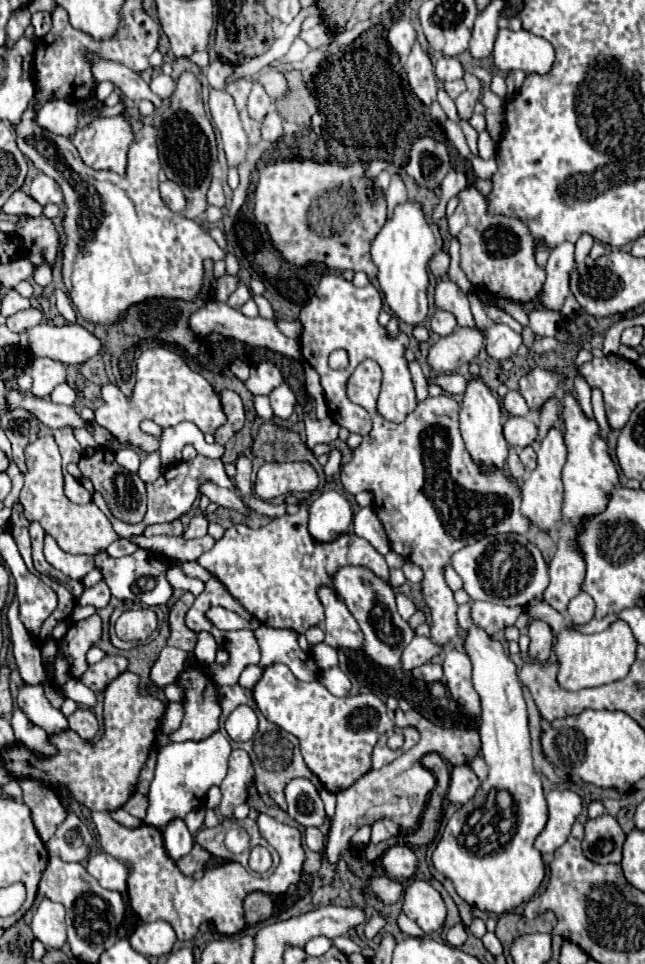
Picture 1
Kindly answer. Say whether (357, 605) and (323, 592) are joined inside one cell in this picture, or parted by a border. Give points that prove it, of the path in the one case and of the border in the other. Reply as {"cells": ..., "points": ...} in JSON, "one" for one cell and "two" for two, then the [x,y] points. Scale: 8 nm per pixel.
{"cells":"two","points":[[333,586],[336,593],[346,604],[346,607],[348,607],[348,611],[352,613],[352,617],[356,619],[358,627],[360,627],[361,645]]}

